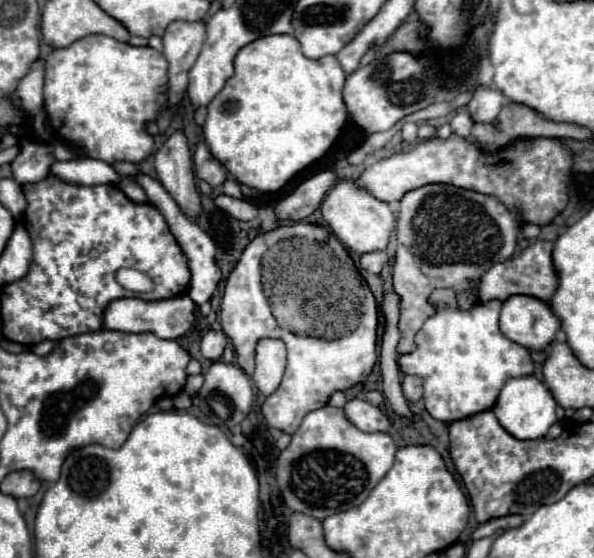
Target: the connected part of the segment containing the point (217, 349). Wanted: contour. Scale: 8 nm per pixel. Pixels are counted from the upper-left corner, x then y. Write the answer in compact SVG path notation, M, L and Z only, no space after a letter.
M210 329L204 337L202 337L202 343L200 343L200 349L202 349L202 355L210 361L218 361L224 353L224 347L228 345L228 337L224 335L224 331L214 331Z

